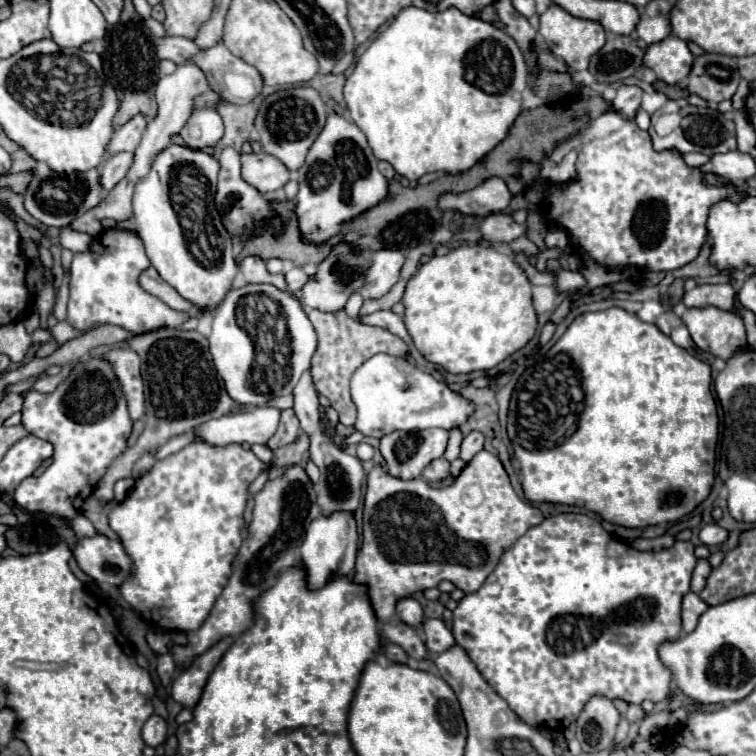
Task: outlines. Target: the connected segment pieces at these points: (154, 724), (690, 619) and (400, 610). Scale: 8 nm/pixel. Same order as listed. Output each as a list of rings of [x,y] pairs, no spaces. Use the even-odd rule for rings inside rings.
[[[150,716],[142,728],[142,738],[148,746],[156,748],[166,740],[166,722],[160,716]]]
[[[688,592],[682,600],[682,630],[688,634],[698,626],[700,616],[708,610],[708,606],[698,598],[698,594]]]
[[[410,596],[408,598],[400,598],[396,602],[396,616],[402,622],[408,622],[410,626],[420,626],[420,622],[424,620],[420,604],[414,598],[410,598]]]

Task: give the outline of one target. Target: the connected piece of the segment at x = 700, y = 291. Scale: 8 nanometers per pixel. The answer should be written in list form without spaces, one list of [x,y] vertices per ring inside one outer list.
[[[698,284],[690,292],[684,292],[682,304],[686,308],[716,306],[720,310],[734,308],[734,288],[730,284]]]

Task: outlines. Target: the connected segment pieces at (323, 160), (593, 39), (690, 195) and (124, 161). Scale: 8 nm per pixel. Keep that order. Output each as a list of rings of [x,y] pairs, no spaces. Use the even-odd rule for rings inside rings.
[[[338,114],[328,116],[324,130],[312,144],[304,166],[298,170],[298,186],[298,228],[302,240],[314,246],[324,246],[342,232],[344,224],[372,210],[388,196],[388,180],[380,174],[364,132]]]
[[[558,4],[548,6],[548,10],[544,14],[540,14],[540,30],[538,32],[546,40],[550,52],[554,56],[562,58],[568,64],[568,68],[572,68],[572,70],[586,70],[588,68],[588,58],[592,54],[596,54],[596,50],[600,50],[606,42],[606,32],[598,22],[574,18],[572,14],[568,14]]]
[[[626,122],[618,132],[606,138],[588,142],[576,160],[578,178],[566,186],[552,188],[544,200],[546,220],[550,226],[562,226],[570,230],[574,244],[584,248],[598,264],[604,266],[636,266],[646,270],[676,270],[696,258],[700,246],[706,240],[706,218],[712,204],[722,198],[738,200],[742,192],[724,186],[702,184],[702,172],[688,168],[680,154],[674,150],[656,152],[650,142],[650,134],[640,130],[636,122]]]
[[[114,154],[104,162],[104,168],[100,172],[100,184],[104,190],[112,190],[128,172],[132,164],[132,154]]]

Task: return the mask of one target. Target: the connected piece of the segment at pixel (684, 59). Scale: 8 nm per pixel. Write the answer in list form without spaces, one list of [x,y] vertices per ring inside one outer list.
[[[668,36],[658,44],[650,44],[644,52],[644,66],[650,68],[666,84],[678,84],[688,76],[692,52],[678,36]]]

